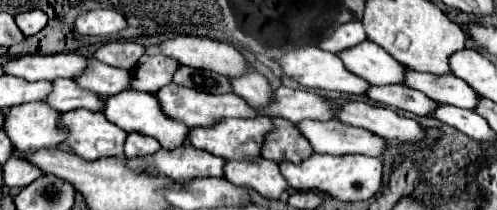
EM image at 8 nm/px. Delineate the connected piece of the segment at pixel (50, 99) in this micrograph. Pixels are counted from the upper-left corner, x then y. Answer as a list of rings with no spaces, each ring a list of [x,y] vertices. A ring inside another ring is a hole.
[[[54,79],[52,91],[44,99],[54,111],[64,113],[72,109],[90,109],[90,111],[102,111],[102,97],[92,95],[90,91],[80,91],[72,79]]]

